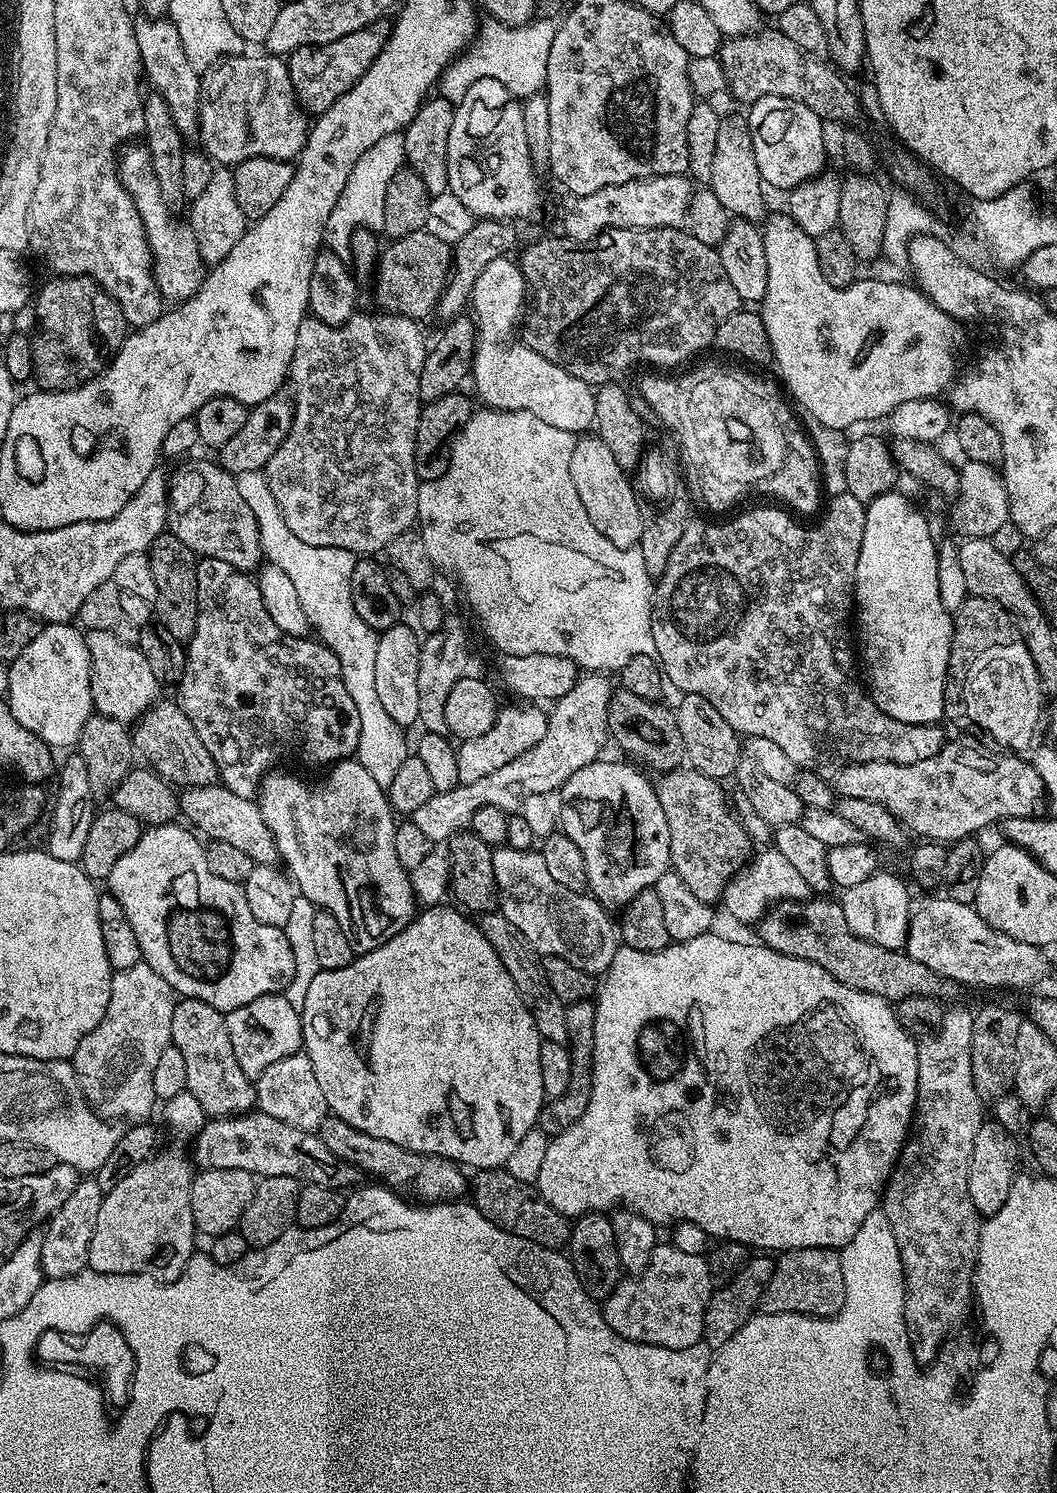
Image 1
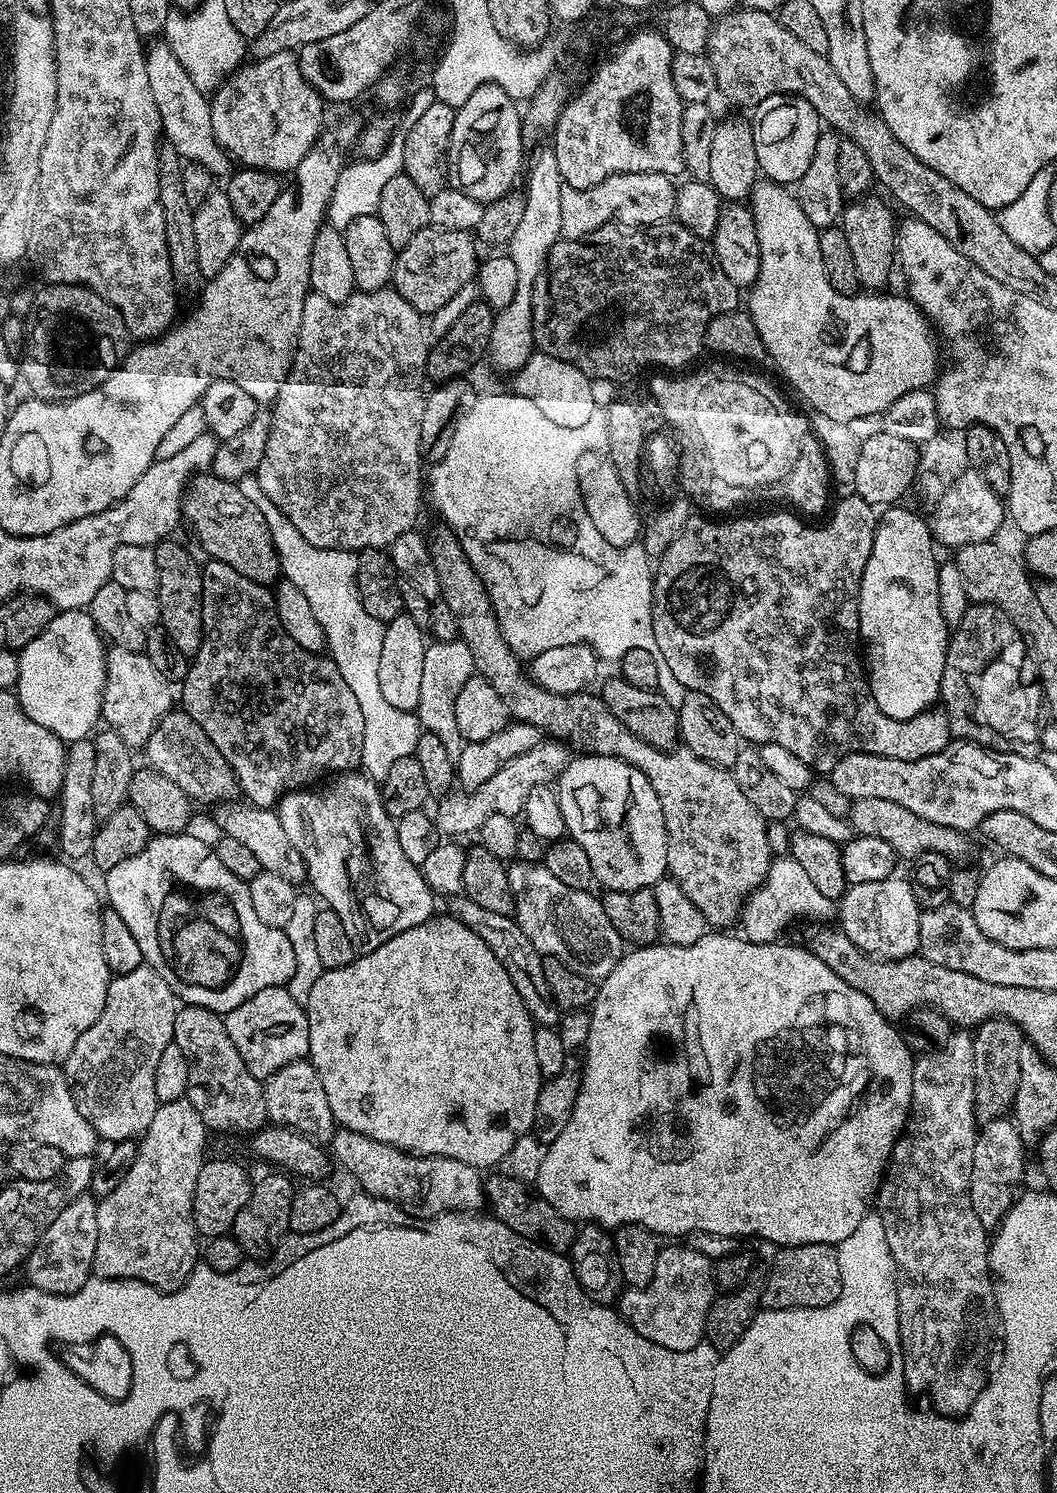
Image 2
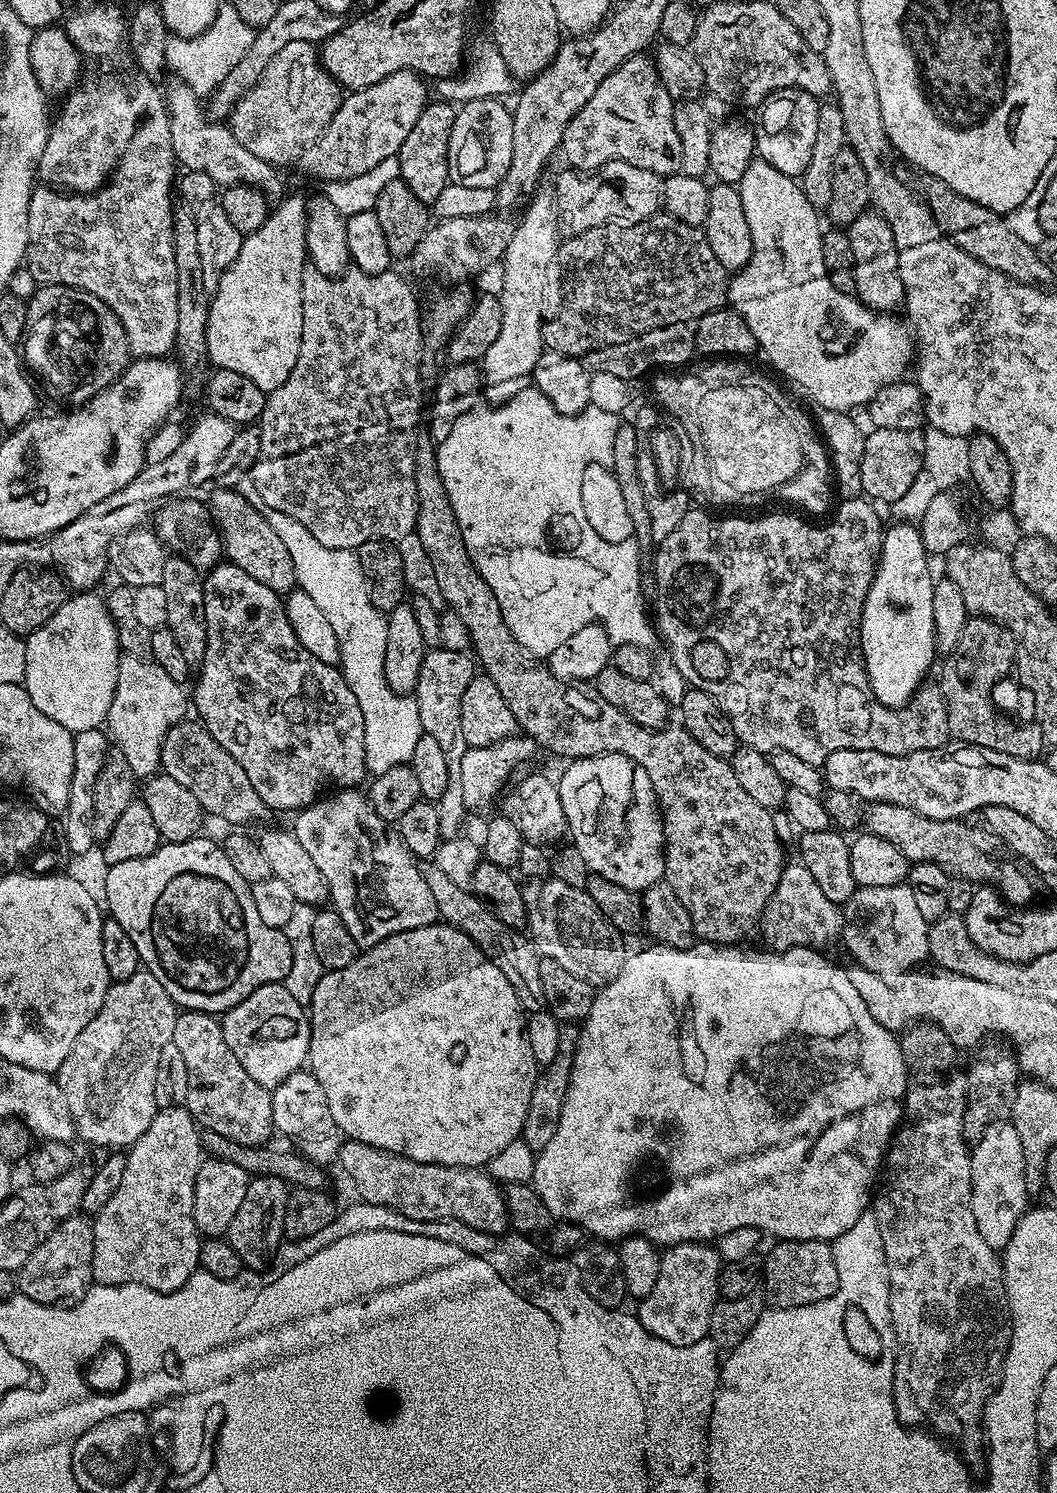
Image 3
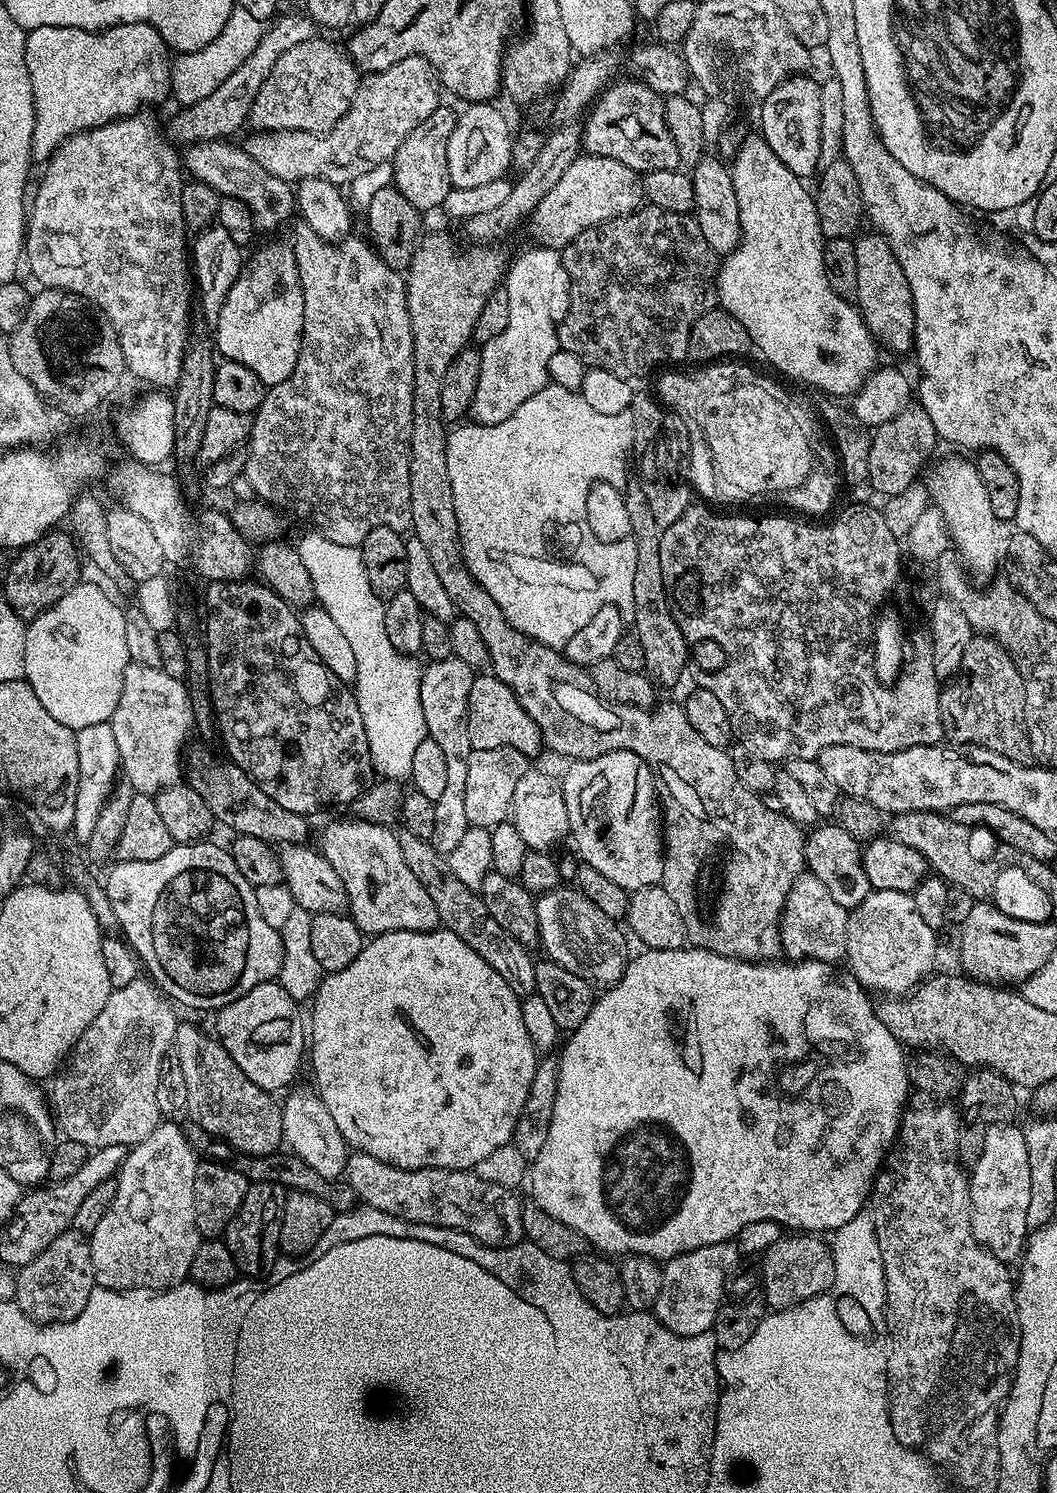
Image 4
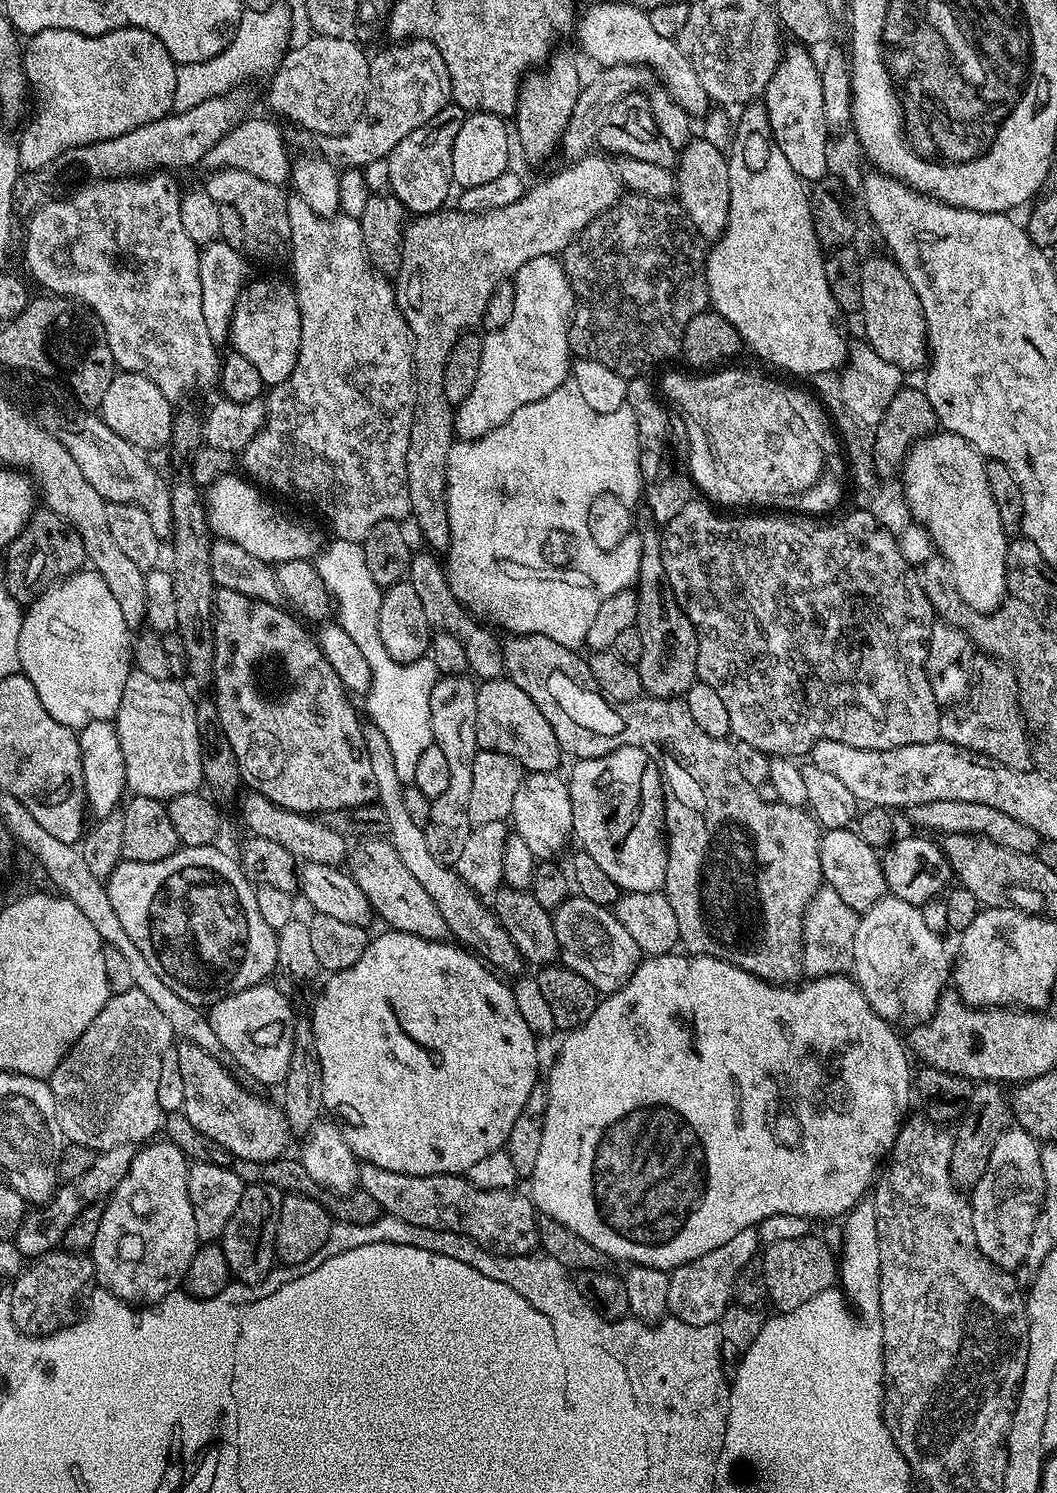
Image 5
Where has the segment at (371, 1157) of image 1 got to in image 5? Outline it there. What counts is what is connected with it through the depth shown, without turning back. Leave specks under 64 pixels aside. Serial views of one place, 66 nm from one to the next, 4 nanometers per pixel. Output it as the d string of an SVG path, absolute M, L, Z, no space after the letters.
M365 1163L360 1164L359 1187L378 1202L381 1213L418 1227L456 1232L495 1255L530 1256L540 1248L536 1206L520 1190L478 1190L460 1174L415 1176Z

